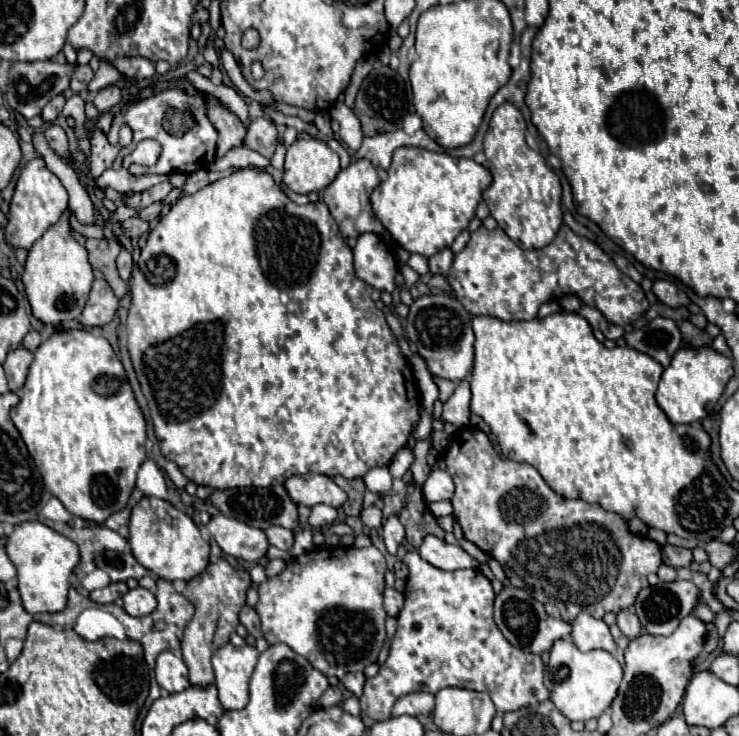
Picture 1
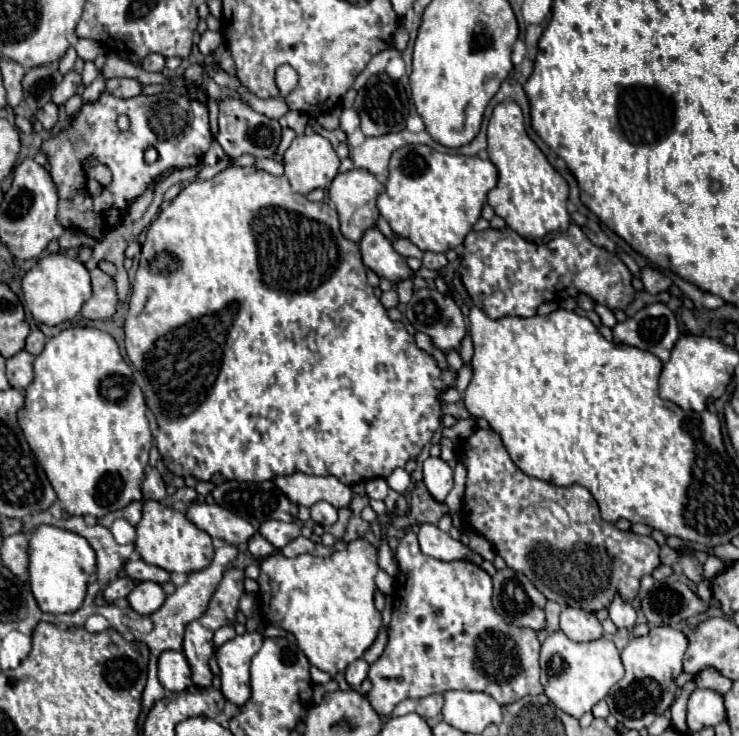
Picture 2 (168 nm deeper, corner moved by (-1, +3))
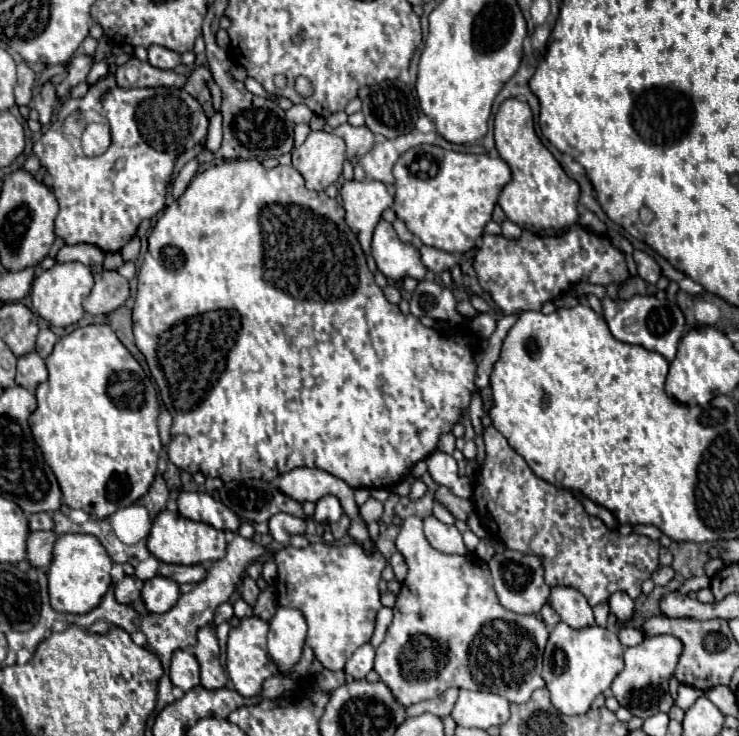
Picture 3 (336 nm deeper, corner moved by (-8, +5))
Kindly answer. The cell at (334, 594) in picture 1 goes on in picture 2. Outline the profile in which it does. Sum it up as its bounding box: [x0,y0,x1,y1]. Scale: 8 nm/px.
[259,539,381,675]

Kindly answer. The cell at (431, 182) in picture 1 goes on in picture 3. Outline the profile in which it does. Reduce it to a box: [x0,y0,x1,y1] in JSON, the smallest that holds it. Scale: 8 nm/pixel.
[392,145,510,253]

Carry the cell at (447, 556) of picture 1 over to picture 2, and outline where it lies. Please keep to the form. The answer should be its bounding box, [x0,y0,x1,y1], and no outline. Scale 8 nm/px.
[419,525,481,565]

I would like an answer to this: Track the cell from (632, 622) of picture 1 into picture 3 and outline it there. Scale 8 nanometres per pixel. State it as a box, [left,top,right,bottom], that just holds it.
[608,591,634,619]

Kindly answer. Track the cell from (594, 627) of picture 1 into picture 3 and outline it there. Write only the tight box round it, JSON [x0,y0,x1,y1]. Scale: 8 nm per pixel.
[548,587,594,629]

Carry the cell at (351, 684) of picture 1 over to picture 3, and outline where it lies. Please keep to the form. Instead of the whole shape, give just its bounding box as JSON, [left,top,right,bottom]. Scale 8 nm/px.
[344,643,374,679]

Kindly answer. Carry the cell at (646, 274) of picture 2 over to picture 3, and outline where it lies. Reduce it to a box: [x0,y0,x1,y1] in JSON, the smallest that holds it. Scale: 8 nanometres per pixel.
[634,251,662,283]

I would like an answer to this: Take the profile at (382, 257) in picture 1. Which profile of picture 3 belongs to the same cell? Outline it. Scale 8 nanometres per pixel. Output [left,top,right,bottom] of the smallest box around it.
[372,219,426,281]

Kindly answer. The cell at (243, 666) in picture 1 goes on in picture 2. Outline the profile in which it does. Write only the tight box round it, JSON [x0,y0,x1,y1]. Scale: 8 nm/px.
[217,631,263,707]

